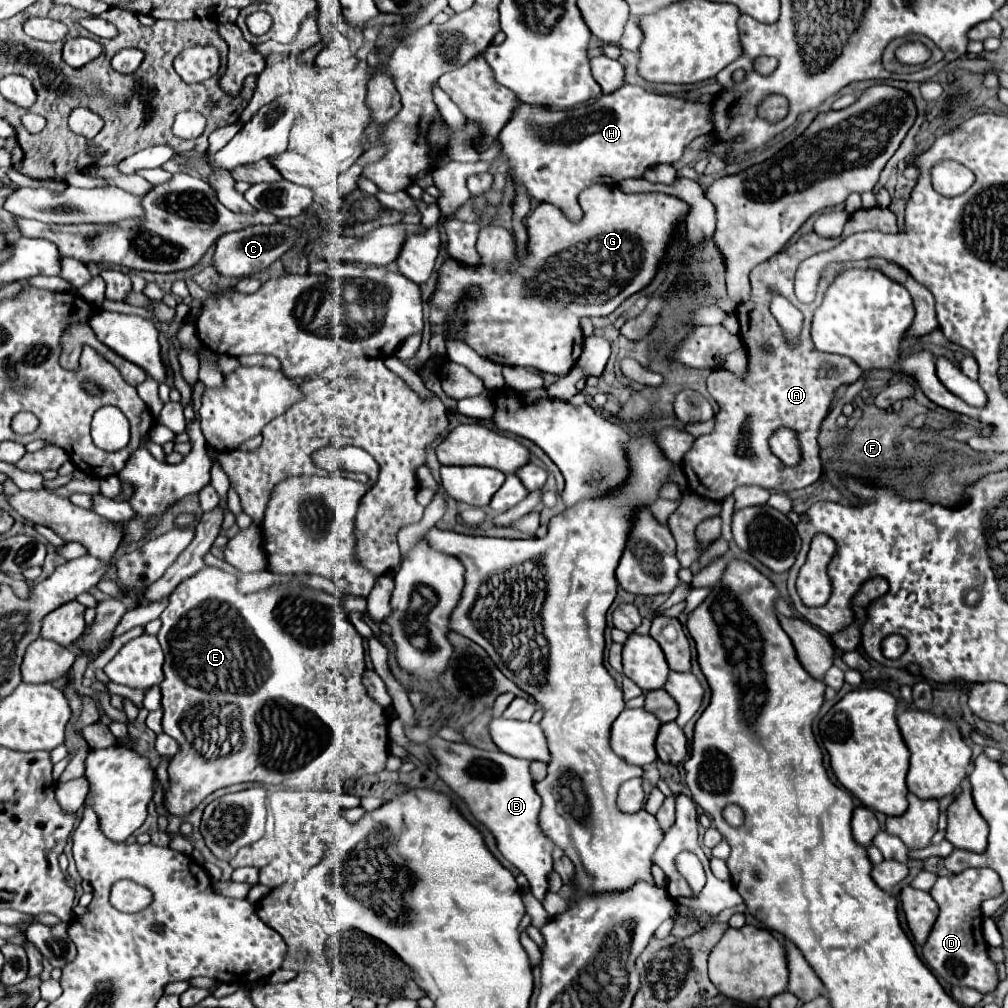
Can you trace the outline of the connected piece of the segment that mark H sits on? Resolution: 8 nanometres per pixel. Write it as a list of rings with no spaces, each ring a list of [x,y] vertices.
[[[625,84],[611,94],[603,94],[593,104],[575,106],[571,110],[547,110],[541,106],[521,104],[507,126],[501,130],[501,154],[509,158],[509,170],[515,180],[525,184],[529,194],[539,202],[559,206],[571,220],[579,220],[577,196],[593,184],[617,184],[627,178],[641,178],[649,166],[673,164],[683,150],[701,134],[711,130],[703,104],[685,102],[681,98],[659,96],[641,86]]]

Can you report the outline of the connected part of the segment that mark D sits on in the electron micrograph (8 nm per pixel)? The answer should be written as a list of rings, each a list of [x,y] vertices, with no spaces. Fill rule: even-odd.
[[[969,868],[961,874],[937,878],[929,890],[939,904],[939,918],[923,946],[923,958],[927,966],[951,986],[975,988],[981,994],[989,994],[999,984],[997,964],[987,954],[987,942],[983,938],[983,914],[981,902],[1001,894],[1001,880],[991,868]]]

